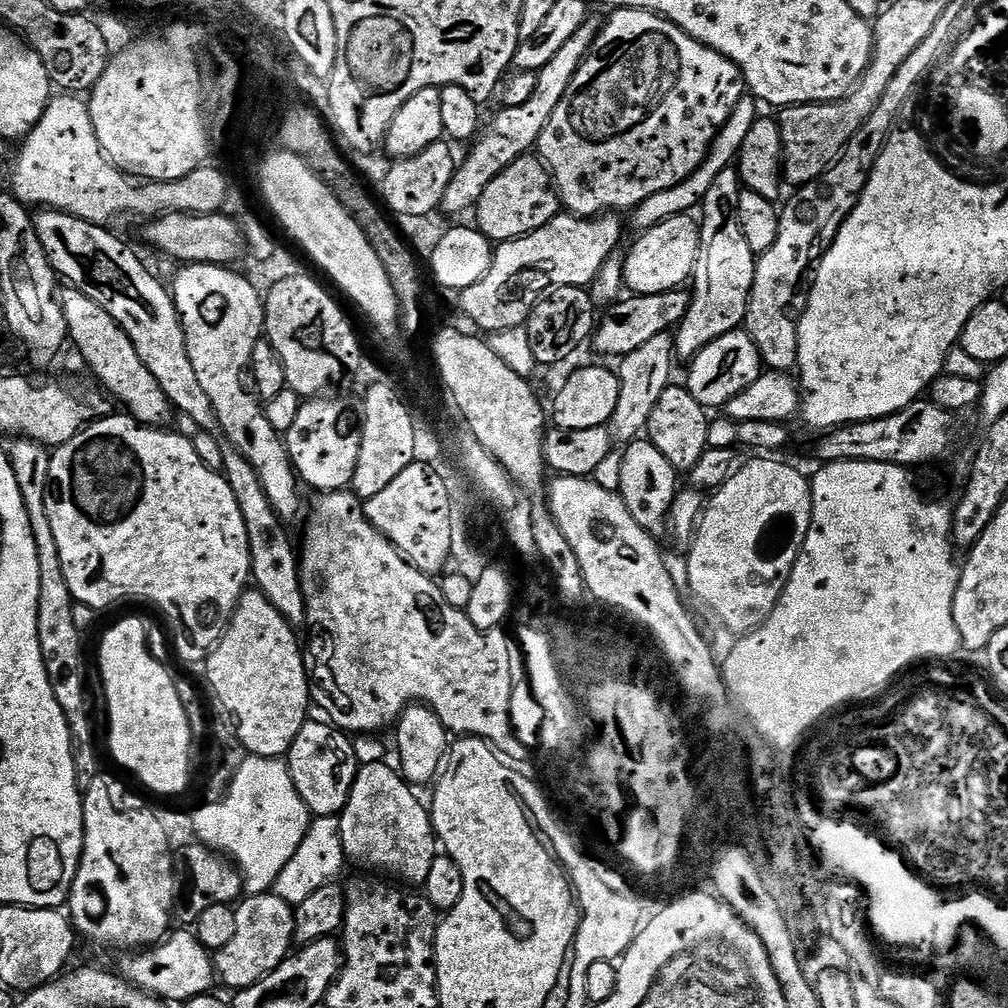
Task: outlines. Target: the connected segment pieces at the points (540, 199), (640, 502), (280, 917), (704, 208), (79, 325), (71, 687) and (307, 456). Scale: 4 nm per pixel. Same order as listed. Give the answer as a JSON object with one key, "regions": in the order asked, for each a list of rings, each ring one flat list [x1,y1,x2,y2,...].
{"regions":[[[529,154,506,166,506,170,502,170,502,174,498,174,498,178,494,178,486,190,482,190,482,198,474,209,474,224,489,240,503,242,517,240,519,236,546,226,546,222,561,215,561,212,560,193,552,182,551,172,543,160]],[[637,438,623,449,624,461,620,464,620,497,626,502,634,522,642,526,651,536,660,538,665,535,668,511,678,491,678,473,666,462,666,458,646,438]],[[272,890,257,896,245,895,235,905,236,929,233,940,222,946,214,956,214,972,226,987,243,990,254,986,266,974,270,974,293,951,294,922,296,913,293,905,288,904]],[[729,167,720,174,710,185,703,203,698,208,698,223,700,225,700,245,698,246,698,258,692,271,690,291,692,301,686,310,686,314,680,319,674,332,676,350,674,353,677,361,691,362,701,350,710,346,722,334,737,331,743,325,748,309,748,291,754,286,754,274,756,273,757,253,750,250,746,243,746,234,742,234,742,222,738,222,738,198,742,191,740,173,735,167]],[[68,286,59,293,58,299,68,327,68,338,71,347,80,351,88,368,101,380,103,391,109,397,121,400,125,404,127,415,132,416,140,424,149,424,152,428,163,428,171,425,174,409,166,398,162,386,158,386,158,378,146,370,146,362,138,358,138,350,134,350,134,342,126,338,126,330,94,302,94,298,86,298,77,288]],[[27,438,13,439,8,460,12,463,14,478,18,478,18,490,22,490,22,502,30,518,30,530,34,534,34,546,38,546,38,638,46,674,58,698,58,706,68,719,72,731,72,743,76,753,76,781,86,790,98,779,96,772,96,736,92,733,92,720,88,717,88,696,84,687,88,684,88,668,84,665,82,633,74,626,74,601,70,586,66,586,66,574,62,574,62,558,58,558,58,546,54,543,54,530,50,530,50,518,46,514,46,486,50,478,52,452,45,445]],[[312,398,301,403,294,426,286,433,288,457,296,475,305,485,317,488,317,493,343,492,354,478,360,453,361,417,344,400]]]}

